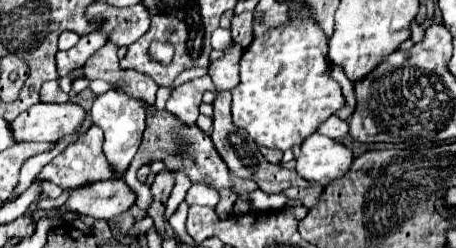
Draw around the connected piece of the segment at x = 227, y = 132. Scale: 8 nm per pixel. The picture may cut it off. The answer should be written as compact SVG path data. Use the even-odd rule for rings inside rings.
M229 92L217 94L217 98L213 102L213 108L215 108L215 114L213 114L211 140L217 148L217 152L221 154L223 162L229 166L229 172L233 176L249 178L249 180L257 182L257 186L267 194L279 194L281 190L285 190L289 186L299 186L299 188L309 186L309 182L299 178L293 170L287 170L283 166L275 166L275 164L267 162L265 156L259 152L259 146L253 142L253 138L249 138L249 134L245 134L245 130L233 126L233 122L231 122L231 94Z

